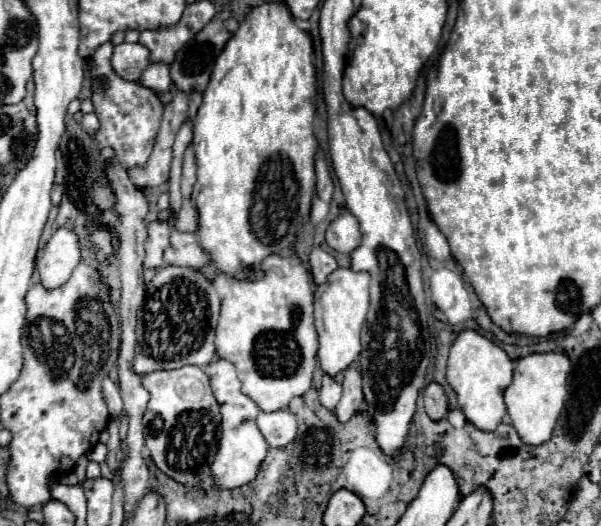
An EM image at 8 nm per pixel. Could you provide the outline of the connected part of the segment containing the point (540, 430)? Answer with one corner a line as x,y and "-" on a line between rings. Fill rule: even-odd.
531,354
515,362
513,384
505,390
505,406
511,418
511,426
517,430
523,444
541,446
551,440
553,428
561,416
567,398
567,374
571,362
565,354

